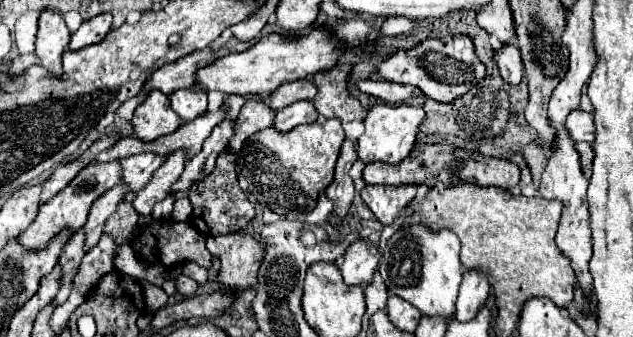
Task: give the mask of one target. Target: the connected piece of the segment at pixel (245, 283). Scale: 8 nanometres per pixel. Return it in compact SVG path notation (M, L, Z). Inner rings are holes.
M232 232L226 236L212 236L206 240L212 254L220 256L222 268L216 282L222 290L246 290L256 286L258 268L264 256L264 246L252 236L242 232Z

